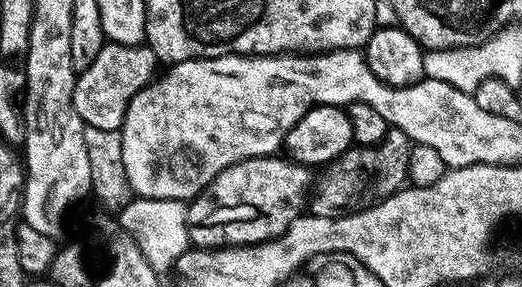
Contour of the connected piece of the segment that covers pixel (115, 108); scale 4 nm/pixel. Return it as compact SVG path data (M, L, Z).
M106 43L98 51L98 59L90 67L79 70L74 87L74 107L85 126L104 131L121 130L124 127L130 103L138 91L142 91L157 76L158 58L151 45L118 45Z

